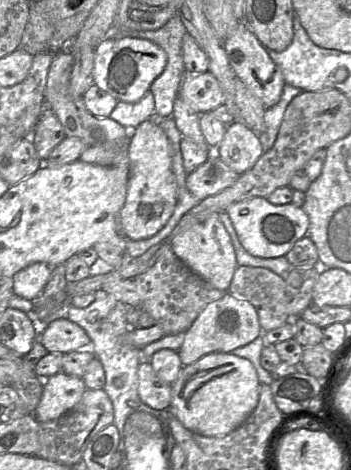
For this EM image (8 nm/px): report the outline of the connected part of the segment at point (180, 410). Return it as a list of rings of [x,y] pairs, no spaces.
[[[210,353],[183,366],[171,385],[169,412],[188,430],[205,437],[224,437],[238,428],[255,410],[261,383],[253,364],[230,353]]]

